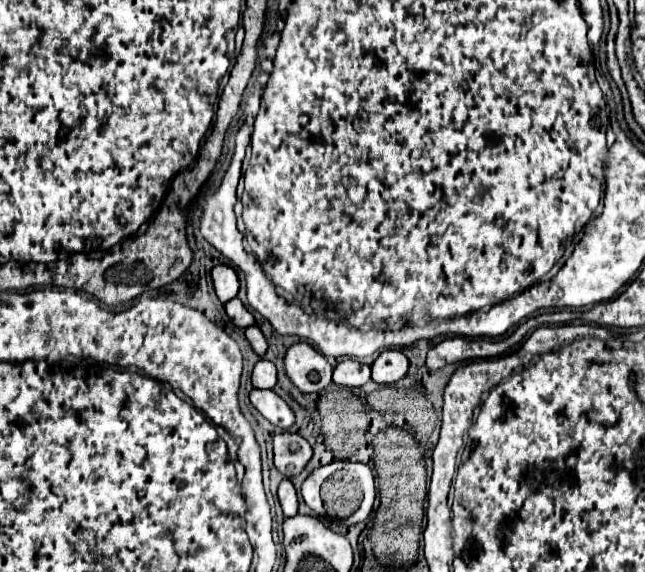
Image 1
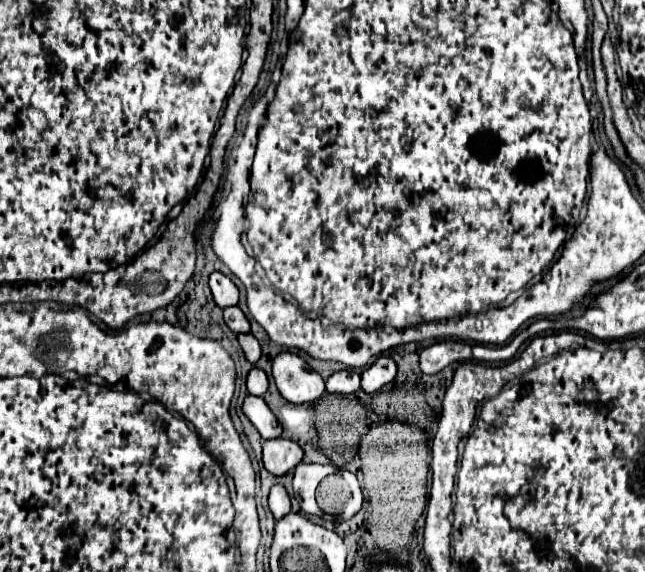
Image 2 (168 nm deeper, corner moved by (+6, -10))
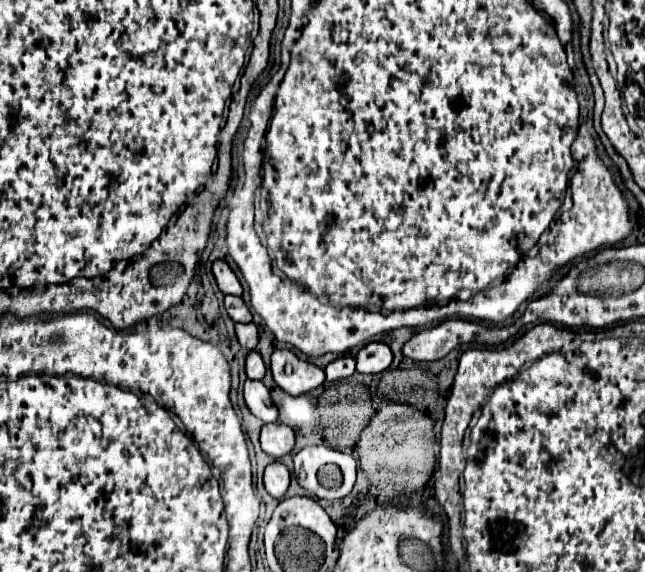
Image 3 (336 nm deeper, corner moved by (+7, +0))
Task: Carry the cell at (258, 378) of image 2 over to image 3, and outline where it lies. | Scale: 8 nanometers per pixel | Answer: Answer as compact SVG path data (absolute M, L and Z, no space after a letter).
M251 351L247 355L245 373L247 373L249 379L263 379L265 377L265 363L263 363L263 359L261 359L261 355L257 351Z

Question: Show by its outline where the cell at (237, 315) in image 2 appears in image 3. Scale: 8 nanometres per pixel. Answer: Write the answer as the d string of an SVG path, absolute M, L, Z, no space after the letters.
M225 295L225 301L223 301L229 317L235 321L235 323L249 323L251 321L251 311L249 307L245 305L245 301L241 297L235 297L235 295Z

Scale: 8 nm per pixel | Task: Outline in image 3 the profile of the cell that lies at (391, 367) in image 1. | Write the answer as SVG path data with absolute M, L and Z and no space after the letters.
M367 343L357 353L357 371L365 375L377 375L385 371L393 361L393 353L385 343Z

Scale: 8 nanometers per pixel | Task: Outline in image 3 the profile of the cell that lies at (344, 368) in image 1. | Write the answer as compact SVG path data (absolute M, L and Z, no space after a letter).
M345 355L345 357L339 357L335 361L331 361L327 367L325 367L325 373L327 373L327 381L339 381L339 379L347 379L355 373L355 359Z

